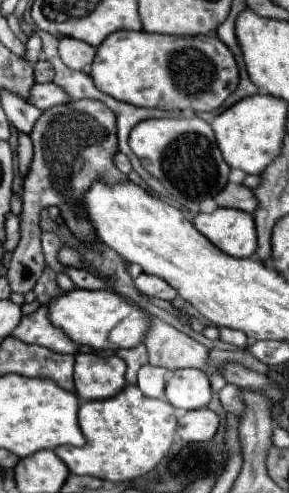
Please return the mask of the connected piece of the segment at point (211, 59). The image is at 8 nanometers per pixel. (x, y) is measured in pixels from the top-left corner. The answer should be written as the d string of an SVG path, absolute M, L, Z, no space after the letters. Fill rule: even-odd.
M119 30L109 34L105 42L97 48L91 76L99 90L103 90L105 94L121 102L141 106L141 108L159 108L161 102L161 110L191 108L195 112L217 110L239 84L239 70L235 58L229 52L229 48L221 44L221 40L217 40L215 36L181 38L181 36L165 36L165 34L147 34L143 30L141 32Z

